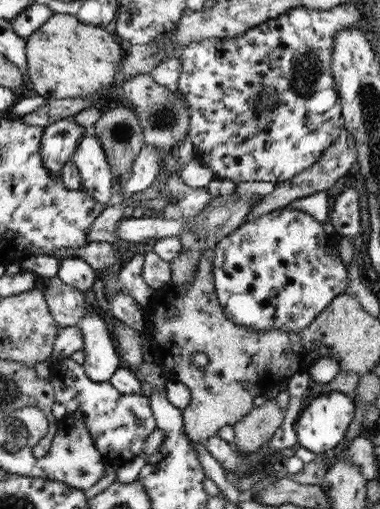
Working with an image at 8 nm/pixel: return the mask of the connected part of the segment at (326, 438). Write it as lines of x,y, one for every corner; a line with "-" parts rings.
339,392
320,394
307,407
300,410
294,423
296,439
302,447
316,454
333,450
345,437
353,417
355,417
355,405
351,396

